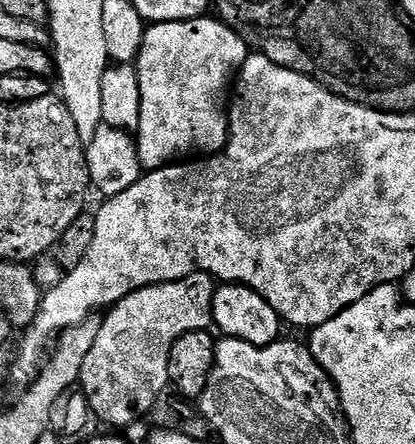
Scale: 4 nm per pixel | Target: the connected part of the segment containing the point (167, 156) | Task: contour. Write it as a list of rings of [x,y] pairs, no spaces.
[[[218,18],[152,24],[144,31],[137,61],[141,86],[141,118],[137,129],[140,169],[166,168],[188,158],[206,158],[222,152],[227,145],[229,93],[248,55],[247,43]]]

